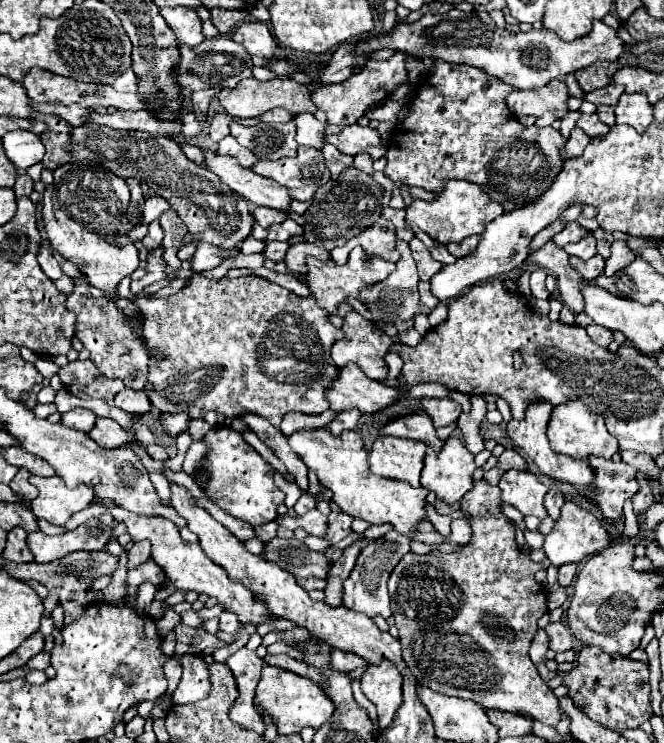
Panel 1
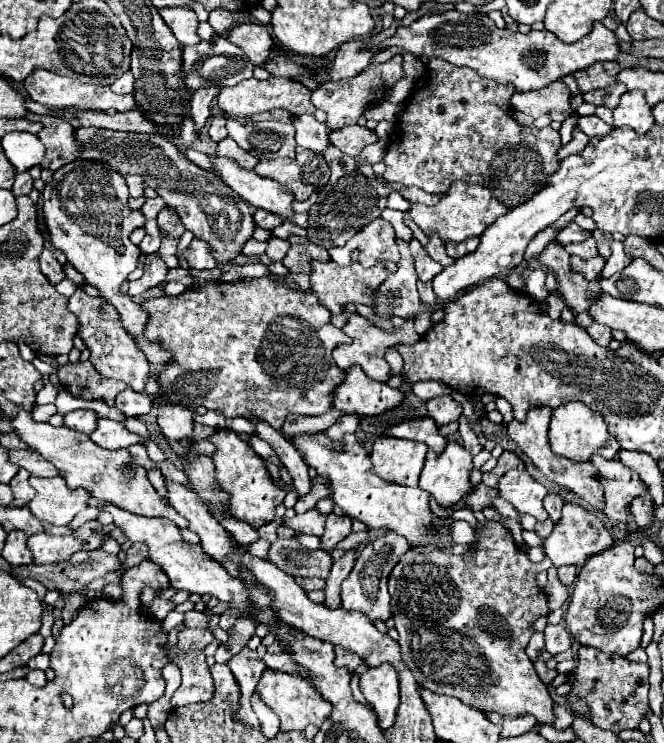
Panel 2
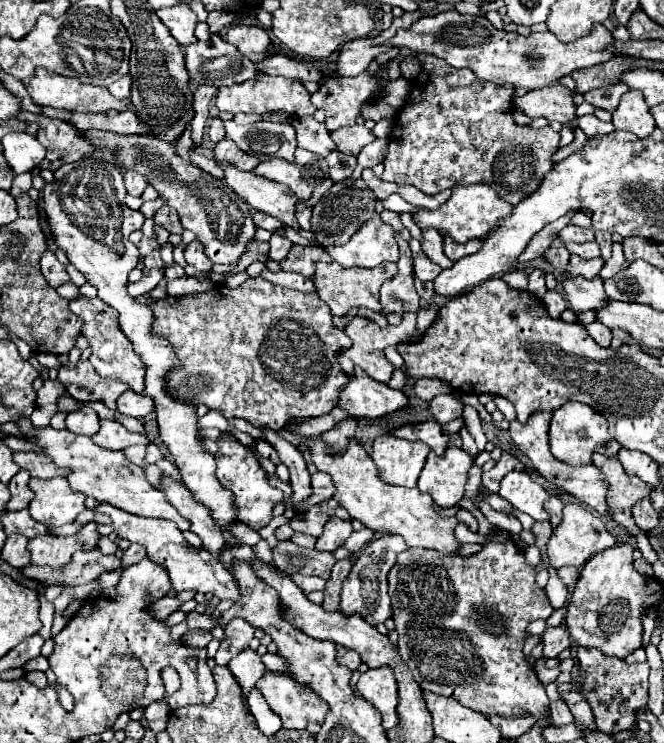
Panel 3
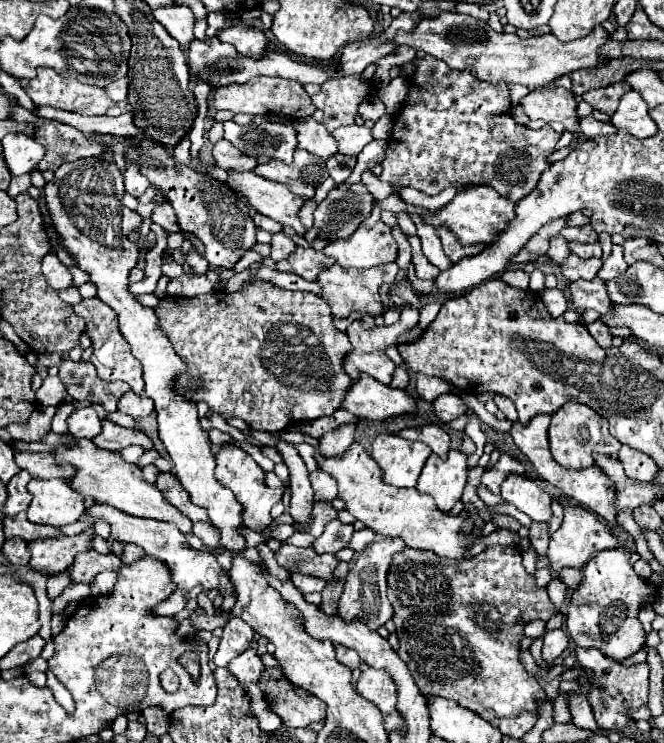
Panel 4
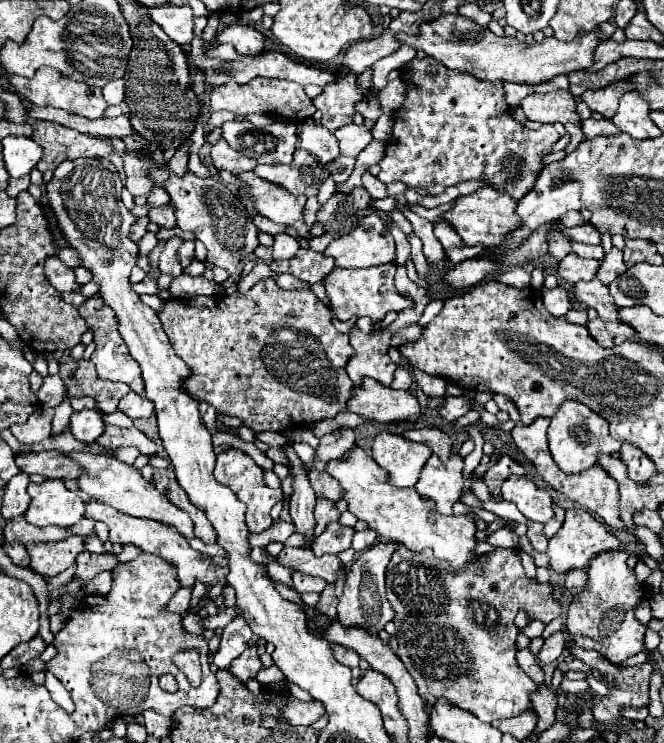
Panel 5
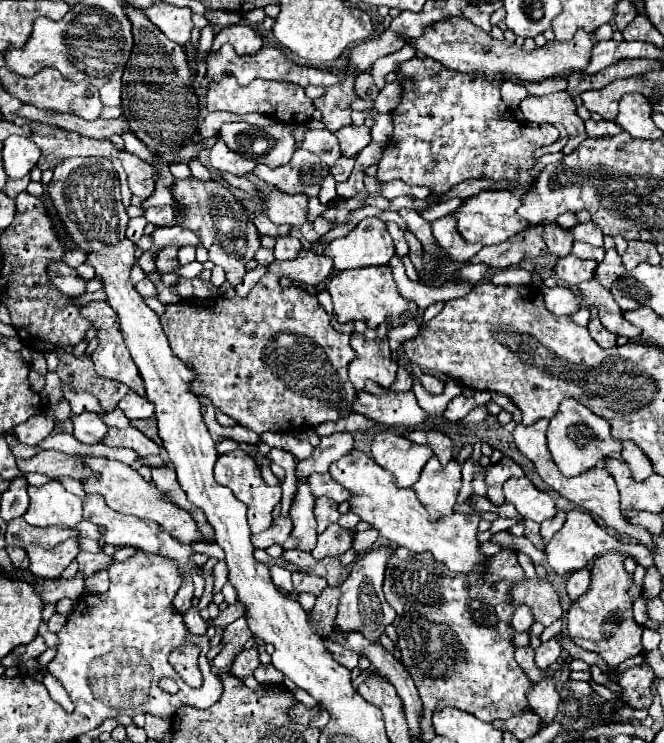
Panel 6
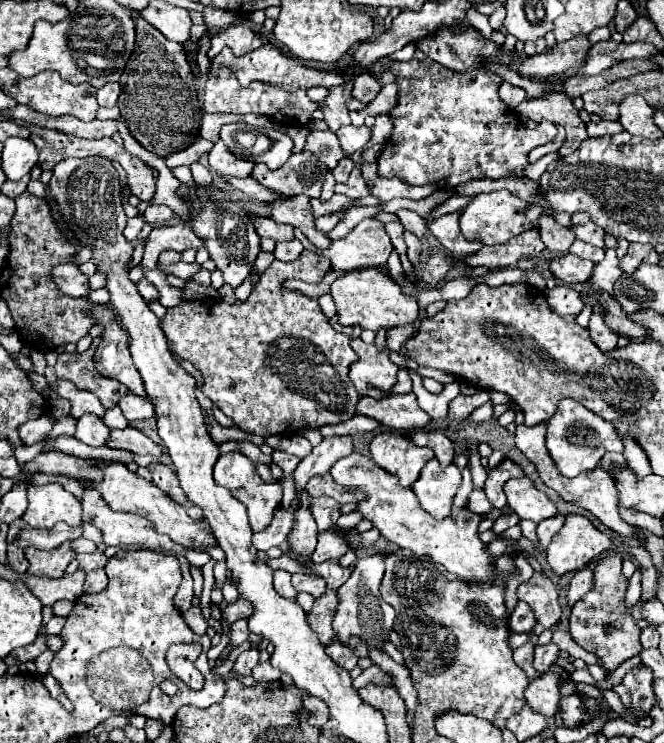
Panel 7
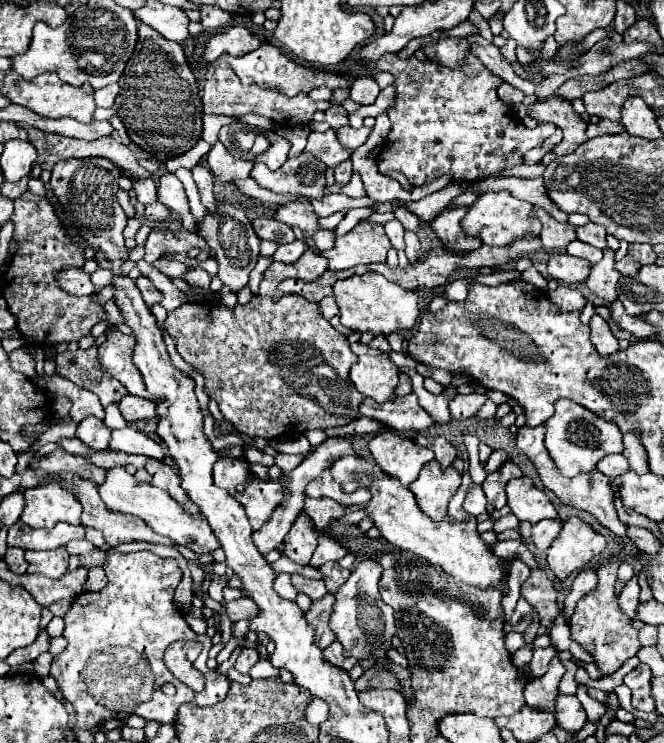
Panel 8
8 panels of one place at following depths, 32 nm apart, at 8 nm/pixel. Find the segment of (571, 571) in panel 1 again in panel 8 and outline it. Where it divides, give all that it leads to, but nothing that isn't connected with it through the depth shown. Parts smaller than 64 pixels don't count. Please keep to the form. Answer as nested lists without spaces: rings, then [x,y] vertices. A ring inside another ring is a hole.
[[[582,570],[582,572],[574,578],[572,588],[570,588],[570,592],[568,592],[568,596],[566,596],[566,602],[564,602],[564,616],[566,621],[572,616],[572,610],[574,610],[576,602],[578,602],[584,594],[588,594],[594,586],[596,586],[596,572],[594,572],[594,570]]]

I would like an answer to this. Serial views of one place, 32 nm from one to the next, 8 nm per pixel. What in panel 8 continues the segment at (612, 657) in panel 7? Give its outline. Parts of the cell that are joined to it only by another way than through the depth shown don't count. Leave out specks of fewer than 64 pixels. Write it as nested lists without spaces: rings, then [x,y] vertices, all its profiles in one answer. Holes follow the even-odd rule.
[[[612,558],[610,562],[602,564],[598,574],[598,584],[592,592],[588,592],[582,600],[578,600],[574,614],[570,618],[570,632],[572,640],[576,640],[586,652],[590,652],[596,660],[596,666],[600,668],[602,676],[608,676],[616,672],[624,660],[632,658],[640,650],[638,642],[638,630],[632,626],[632,618],[624,614],[624,610],[618,606],[620,594],[616,594],[616,580],[618,580],[618,566],[620,560]]]

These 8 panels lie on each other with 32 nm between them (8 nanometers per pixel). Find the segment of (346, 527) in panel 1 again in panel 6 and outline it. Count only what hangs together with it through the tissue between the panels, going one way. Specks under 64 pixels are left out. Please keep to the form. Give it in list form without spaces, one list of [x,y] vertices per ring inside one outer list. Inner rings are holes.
[[[330,524],[320,536],[318,542],[312,550],[314,558],[324,558],[324,556],[340,556],[352,548],[352,530],[342,528],[340,524]]]

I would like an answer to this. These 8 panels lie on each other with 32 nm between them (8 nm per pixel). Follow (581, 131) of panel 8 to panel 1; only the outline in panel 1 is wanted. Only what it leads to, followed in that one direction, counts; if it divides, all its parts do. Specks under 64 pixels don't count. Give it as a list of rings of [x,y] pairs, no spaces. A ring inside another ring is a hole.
[[[554,78],[546,86],[534,90],[514,88],[514,92],[510,92],[506,98],[506,106],[512,114],[532,114],[536,118],[540,118],[544,112],[550,110],[560,120],[568,112],[566,100],[568,100],[566,84]]]

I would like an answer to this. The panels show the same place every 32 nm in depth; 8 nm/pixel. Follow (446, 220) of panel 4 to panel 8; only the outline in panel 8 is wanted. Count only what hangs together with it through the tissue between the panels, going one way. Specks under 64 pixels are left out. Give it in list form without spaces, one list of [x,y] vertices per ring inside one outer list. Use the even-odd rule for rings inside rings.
[[[506,190],[480,194],[478,200],[468,208],[466,218],[462,218],[462,230],[466,232],[466,236],[478,236],[488,246],[506,246],[528,232],[540,234],[542,224],[538,218],[530,218],[530,212],[532,212],[532,206],[528,202],[514,198]]]

